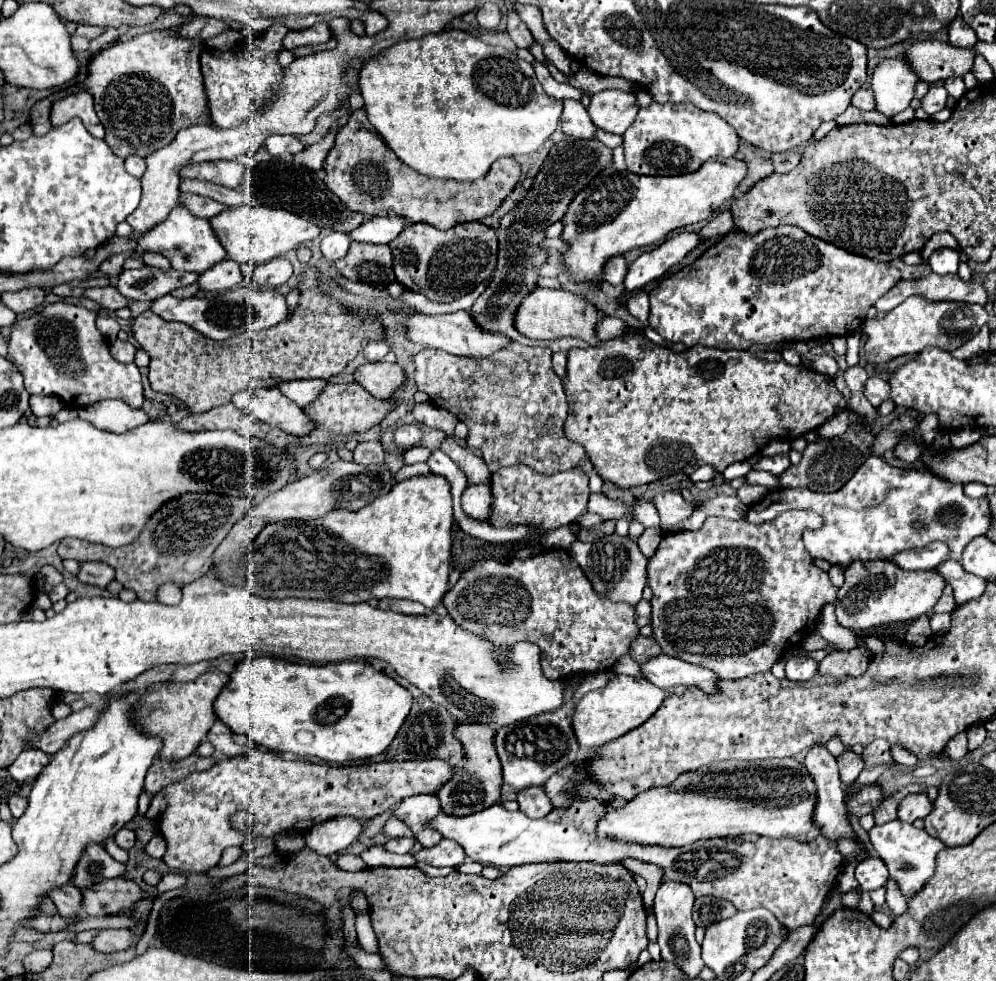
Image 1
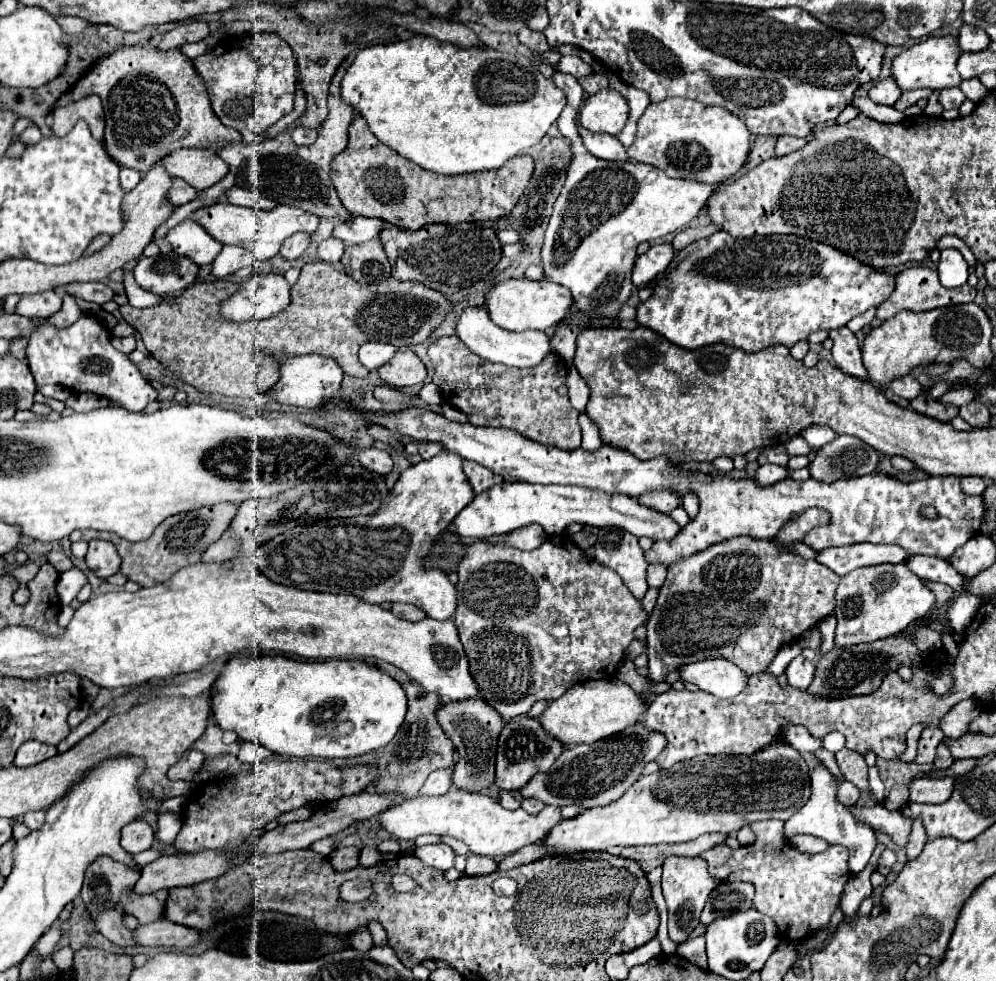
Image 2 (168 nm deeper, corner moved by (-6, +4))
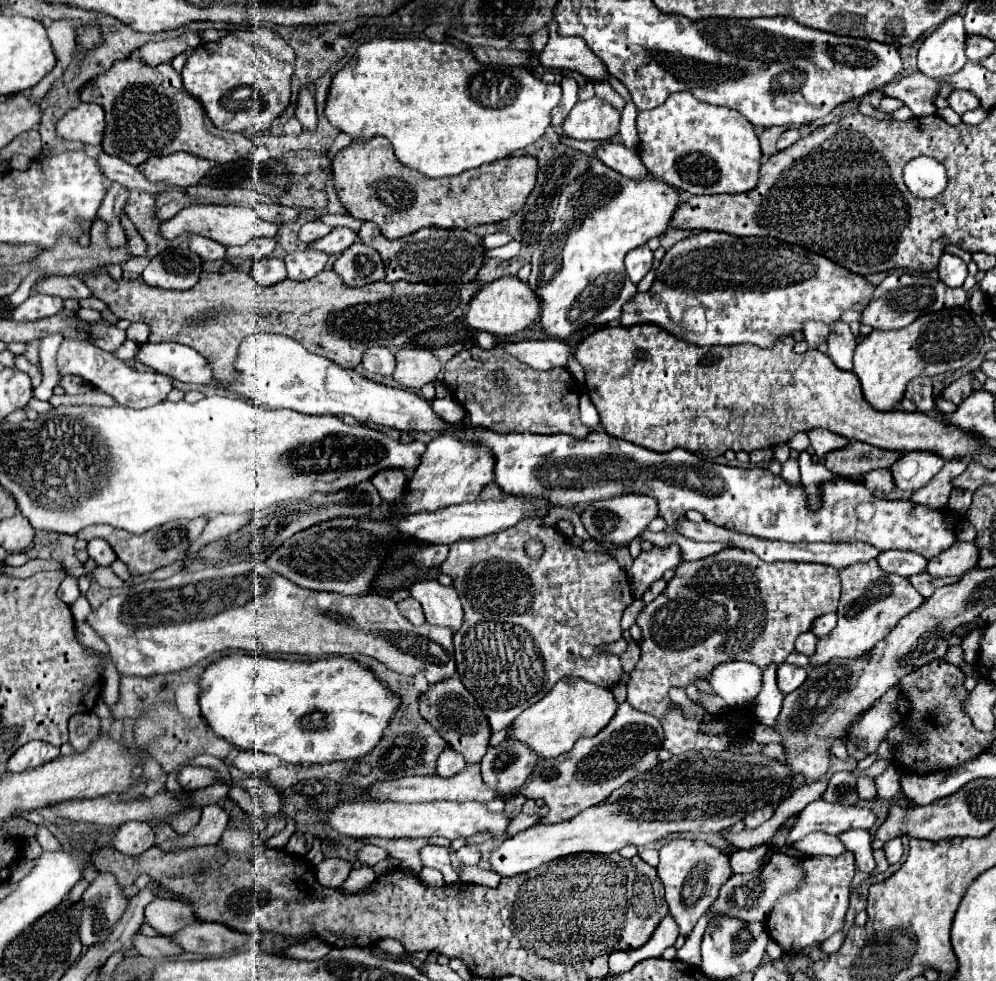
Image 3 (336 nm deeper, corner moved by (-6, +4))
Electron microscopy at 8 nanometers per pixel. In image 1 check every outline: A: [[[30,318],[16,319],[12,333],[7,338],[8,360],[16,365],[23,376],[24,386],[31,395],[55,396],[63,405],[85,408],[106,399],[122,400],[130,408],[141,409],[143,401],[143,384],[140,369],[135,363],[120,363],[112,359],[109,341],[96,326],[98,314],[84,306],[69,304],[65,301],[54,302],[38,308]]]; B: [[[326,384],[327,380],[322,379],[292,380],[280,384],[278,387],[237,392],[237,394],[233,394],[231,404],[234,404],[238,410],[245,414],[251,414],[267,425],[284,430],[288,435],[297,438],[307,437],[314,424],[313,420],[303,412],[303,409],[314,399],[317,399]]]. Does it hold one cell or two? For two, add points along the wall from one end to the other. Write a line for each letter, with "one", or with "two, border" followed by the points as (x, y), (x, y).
A: one
B: two, border (278, 387), (277, 389), (281, 393), (302, 409)

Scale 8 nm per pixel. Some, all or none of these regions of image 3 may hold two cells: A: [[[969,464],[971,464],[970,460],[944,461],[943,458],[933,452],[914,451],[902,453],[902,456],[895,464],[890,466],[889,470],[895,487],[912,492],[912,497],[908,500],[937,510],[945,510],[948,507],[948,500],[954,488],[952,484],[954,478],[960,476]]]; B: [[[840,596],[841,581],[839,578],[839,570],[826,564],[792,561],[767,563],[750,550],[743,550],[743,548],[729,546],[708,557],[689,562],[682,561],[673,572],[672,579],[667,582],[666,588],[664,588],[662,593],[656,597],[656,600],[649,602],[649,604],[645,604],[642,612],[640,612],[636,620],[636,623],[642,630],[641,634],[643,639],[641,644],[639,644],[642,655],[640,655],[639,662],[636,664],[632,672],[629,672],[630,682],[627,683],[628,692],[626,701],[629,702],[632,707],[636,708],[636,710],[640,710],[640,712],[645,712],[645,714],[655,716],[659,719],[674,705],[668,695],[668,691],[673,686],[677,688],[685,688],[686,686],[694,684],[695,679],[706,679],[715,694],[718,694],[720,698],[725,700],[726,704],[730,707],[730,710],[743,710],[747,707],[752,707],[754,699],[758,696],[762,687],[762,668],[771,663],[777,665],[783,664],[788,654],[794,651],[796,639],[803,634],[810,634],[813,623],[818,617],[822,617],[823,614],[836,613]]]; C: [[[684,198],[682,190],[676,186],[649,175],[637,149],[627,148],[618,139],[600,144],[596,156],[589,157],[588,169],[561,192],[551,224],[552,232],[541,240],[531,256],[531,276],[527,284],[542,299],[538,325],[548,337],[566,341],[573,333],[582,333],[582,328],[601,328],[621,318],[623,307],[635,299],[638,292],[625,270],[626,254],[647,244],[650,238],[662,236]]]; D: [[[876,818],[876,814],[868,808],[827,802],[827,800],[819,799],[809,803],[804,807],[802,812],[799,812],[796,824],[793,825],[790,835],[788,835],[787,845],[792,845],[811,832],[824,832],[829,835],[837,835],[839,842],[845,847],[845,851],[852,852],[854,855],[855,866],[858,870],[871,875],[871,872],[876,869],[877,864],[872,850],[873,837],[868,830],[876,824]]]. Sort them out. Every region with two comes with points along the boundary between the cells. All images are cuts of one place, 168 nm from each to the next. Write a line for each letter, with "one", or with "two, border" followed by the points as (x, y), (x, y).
A: two, border (945, 461), (941, 468), (923, 486), (912, 492)
B: two, border (761, 668), (753, 662), (744, 660), (722, 661), (717, 663), (707, 673), (706, 679)
C: two, border (595, 156), (627, 177), (639, 179), (649, 176)
D: two, border (867, 830), (862, 828), (846, 829), (836, 834)

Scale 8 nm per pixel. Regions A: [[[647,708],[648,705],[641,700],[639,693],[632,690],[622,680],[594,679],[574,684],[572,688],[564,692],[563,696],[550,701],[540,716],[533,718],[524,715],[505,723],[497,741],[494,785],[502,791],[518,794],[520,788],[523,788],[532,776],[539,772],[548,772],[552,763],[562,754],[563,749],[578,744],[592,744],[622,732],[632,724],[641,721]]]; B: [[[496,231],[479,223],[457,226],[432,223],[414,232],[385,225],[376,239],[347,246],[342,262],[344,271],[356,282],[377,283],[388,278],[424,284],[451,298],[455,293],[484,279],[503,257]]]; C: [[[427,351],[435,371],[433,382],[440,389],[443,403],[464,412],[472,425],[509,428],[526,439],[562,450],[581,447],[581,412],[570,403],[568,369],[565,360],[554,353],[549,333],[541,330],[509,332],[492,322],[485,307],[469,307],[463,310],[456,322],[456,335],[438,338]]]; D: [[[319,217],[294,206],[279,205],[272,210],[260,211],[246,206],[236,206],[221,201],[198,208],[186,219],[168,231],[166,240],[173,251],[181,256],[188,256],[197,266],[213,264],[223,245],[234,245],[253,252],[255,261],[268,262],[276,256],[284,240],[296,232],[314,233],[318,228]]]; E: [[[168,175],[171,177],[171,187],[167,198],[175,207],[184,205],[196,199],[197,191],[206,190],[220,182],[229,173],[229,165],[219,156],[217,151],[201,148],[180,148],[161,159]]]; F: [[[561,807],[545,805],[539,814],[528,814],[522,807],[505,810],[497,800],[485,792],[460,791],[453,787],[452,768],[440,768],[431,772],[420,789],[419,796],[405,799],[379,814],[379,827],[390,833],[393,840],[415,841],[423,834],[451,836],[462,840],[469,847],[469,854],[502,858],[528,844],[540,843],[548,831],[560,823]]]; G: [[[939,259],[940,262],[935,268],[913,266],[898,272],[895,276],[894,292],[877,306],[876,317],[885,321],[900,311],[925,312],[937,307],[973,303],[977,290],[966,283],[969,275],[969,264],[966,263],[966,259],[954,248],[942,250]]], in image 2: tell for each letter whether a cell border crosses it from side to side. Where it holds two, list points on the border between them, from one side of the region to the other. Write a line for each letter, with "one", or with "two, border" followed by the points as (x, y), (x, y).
A: two, border (537, 716), (541, 726), (557, 739), (563, 748)
B: two, border (379, 237), (379, 242), (390, 264), (391, 276)
C: two, border (456, 335), (470, 350), (481, 357), (516, 367), (533, 367), (552, 350)
D: two, border (191, 217), (207, 231), (223, 244)
E: two, border (171, 177), (183, 178), (196, 191)
F: two, border (452, 787), (441, 795), (419, 795)
G: two, border (935, 267), (938, 279), (945, 287), (957, 287), (965, 283)

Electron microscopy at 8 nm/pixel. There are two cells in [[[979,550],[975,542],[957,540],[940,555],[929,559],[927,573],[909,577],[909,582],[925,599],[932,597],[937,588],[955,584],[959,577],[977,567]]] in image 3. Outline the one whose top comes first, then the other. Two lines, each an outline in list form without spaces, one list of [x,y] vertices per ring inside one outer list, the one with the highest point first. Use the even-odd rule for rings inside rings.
[[[957,540],[948,551],[940,552],[940,555],[929,559],[927,574],[935,578],[961,577],[965,572],[976,568],[978,560],[979,550],[975,542]]]
[[[920,573],[909,577],[909,582],[912,583],[917,592],[920,592],[923,598],[927,599],[932,597],[937,588],[955,584],[958,579],[959,577],[956,576],[935,578],[935,576],[930,576],[930,574]]]

